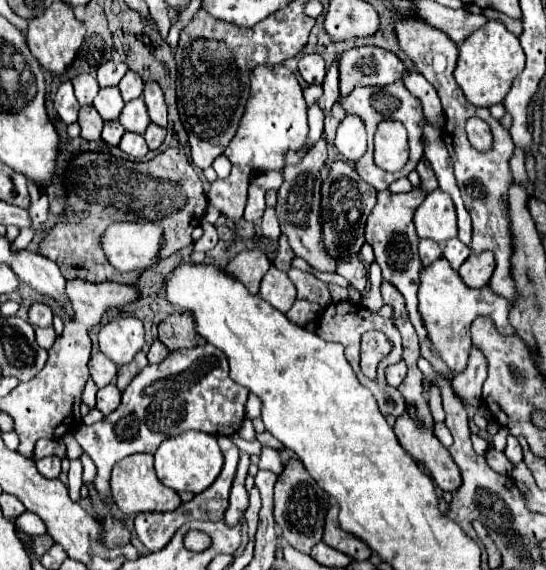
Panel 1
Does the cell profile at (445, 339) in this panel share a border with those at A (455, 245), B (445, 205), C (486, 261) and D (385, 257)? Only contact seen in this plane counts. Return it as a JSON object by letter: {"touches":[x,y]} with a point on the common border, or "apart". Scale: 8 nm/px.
{"A":{"touches":[447,260]},"B":{"touches":[432,240]},"C":{"touches":[467,284]},"D":{"touches":[419,312]}}

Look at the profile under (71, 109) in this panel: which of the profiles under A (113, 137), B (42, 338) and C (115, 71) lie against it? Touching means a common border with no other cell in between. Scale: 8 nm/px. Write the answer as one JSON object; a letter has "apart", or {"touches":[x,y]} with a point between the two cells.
{"A":"apart","B":"apart","C":"apart"}

